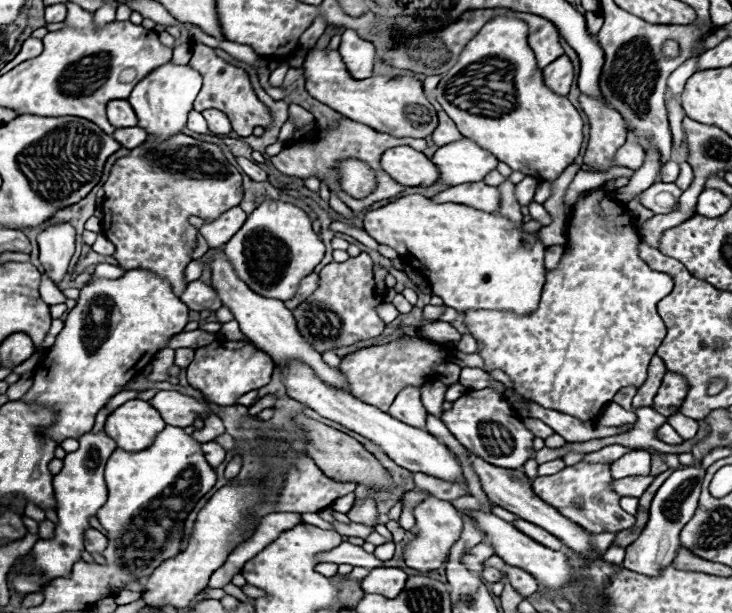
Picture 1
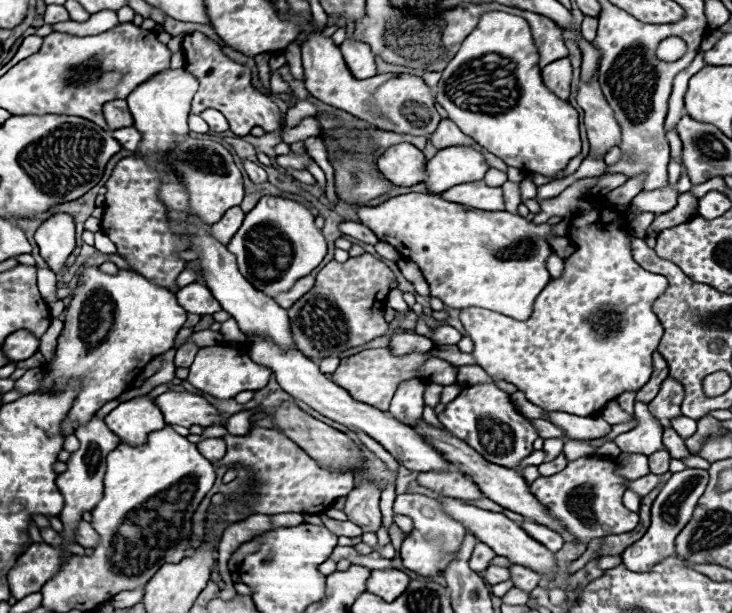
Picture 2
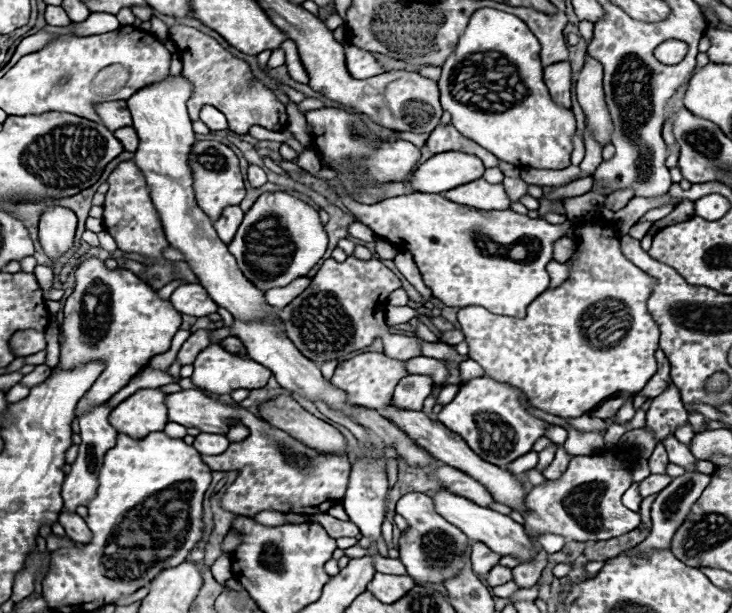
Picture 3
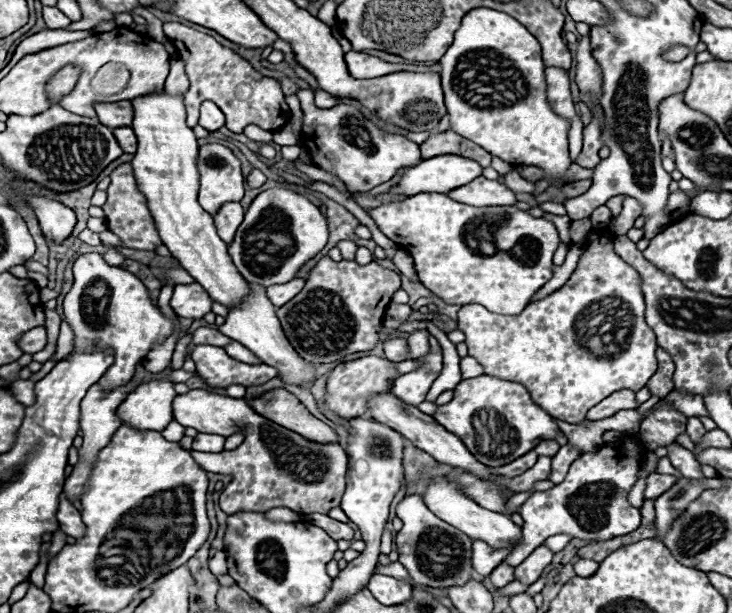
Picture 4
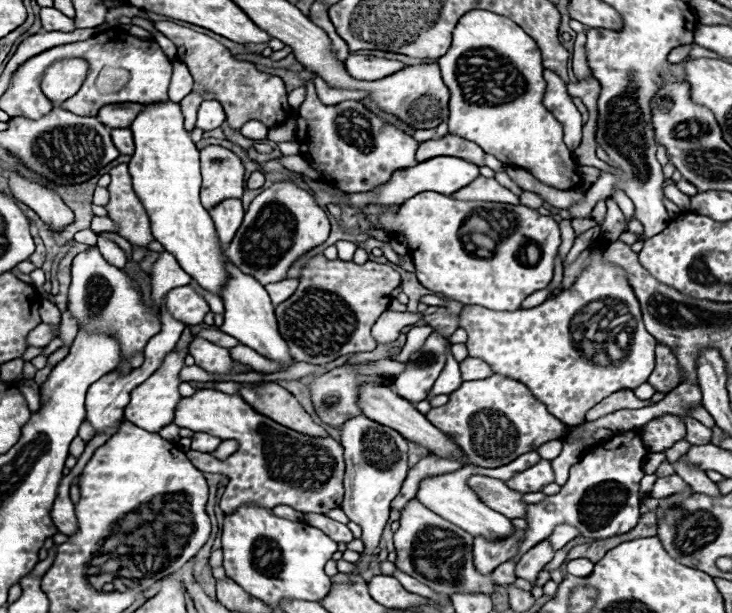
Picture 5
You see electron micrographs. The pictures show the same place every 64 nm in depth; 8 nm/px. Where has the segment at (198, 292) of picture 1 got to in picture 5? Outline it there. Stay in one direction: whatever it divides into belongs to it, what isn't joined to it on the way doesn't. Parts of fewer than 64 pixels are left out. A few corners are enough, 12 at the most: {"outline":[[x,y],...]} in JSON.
{"outline":[[192,286],[170,290],[166,308],[186,326],[210,312]]}

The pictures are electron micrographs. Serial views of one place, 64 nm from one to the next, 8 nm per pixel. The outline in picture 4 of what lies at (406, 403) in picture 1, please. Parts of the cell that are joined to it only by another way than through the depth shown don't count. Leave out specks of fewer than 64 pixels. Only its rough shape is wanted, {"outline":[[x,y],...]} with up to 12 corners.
{"outline":[[430,336],[432,352],[424,366],[402,374],[392,394],[410,406],[424,402],[442,370],[440,344]]}

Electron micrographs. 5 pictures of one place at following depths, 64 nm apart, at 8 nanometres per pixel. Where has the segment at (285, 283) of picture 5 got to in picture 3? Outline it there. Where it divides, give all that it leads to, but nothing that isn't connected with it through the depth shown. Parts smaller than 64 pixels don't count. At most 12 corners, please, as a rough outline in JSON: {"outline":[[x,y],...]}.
{"outline":[[308,276],[268,290],[266,300],[282,310],[310,286]]}

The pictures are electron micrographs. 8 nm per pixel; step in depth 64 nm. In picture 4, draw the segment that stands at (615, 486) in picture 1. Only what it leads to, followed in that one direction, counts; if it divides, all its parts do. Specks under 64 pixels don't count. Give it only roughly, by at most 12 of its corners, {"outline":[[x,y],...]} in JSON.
{"outline":[[652,472],[644,496],[658,498],[676,484],[676,476]]}

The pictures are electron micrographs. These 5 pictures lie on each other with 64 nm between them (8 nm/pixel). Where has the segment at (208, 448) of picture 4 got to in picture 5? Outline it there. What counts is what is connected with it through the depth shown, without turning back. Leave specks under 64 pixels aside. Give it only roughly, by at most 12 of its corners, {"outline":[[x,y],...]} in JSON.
{"outline":[[203,432],[192,436],[192,450],[214,452],[220,438]]}

